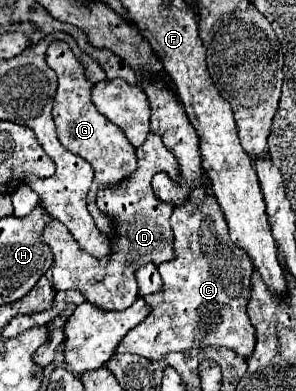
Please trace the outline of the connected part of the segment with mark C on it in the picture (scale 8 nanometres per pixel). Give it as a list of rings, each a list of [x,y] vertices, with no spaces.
[[[192,189],[192,201],[182,207],[176,207],[172,217],[174,231],[174,259],[160,263],[158,271],[162,275],[164,287],[156,295],[146,295],[144,301],[150,305],[148,317],[136,325],[122,339],[118,351],[120,353],[136,353],[152,361],[160,361],[164,355],[172,351],[186,351],[196,347],[226,347],[248,359],[254,353],[254,327],[246,315],[246,305],[252,291],[252,261],[240,247],[230,243],[228,227],[224,223],[224,213],[220,211],[216,197],[208,193],[208,189]]]

